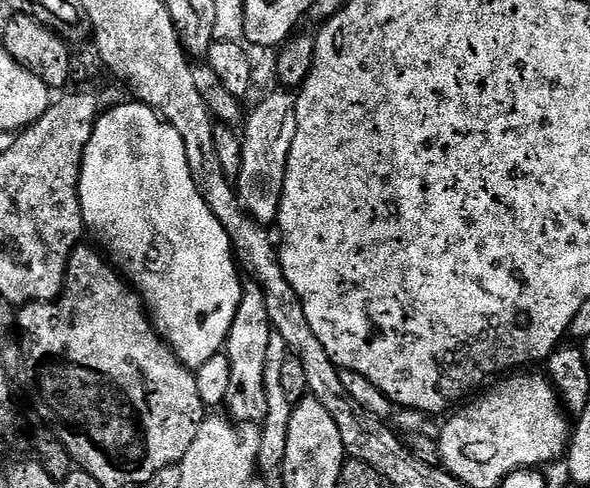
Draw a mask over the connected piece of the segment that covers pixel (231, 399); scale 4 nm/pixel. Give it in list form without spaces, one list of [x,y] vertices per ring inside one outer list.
[[[249,284],[242,289],[241,307],[229,333],[227,355],[230,362],[230,387],[227,389],[224,409],[229,409],[228,417],[237,424],[264,423],[267,412],[268,394],[265,387],[267,372],[267,344],[275,333],[273,322],[267,316],[265,294],[260,286]]]

